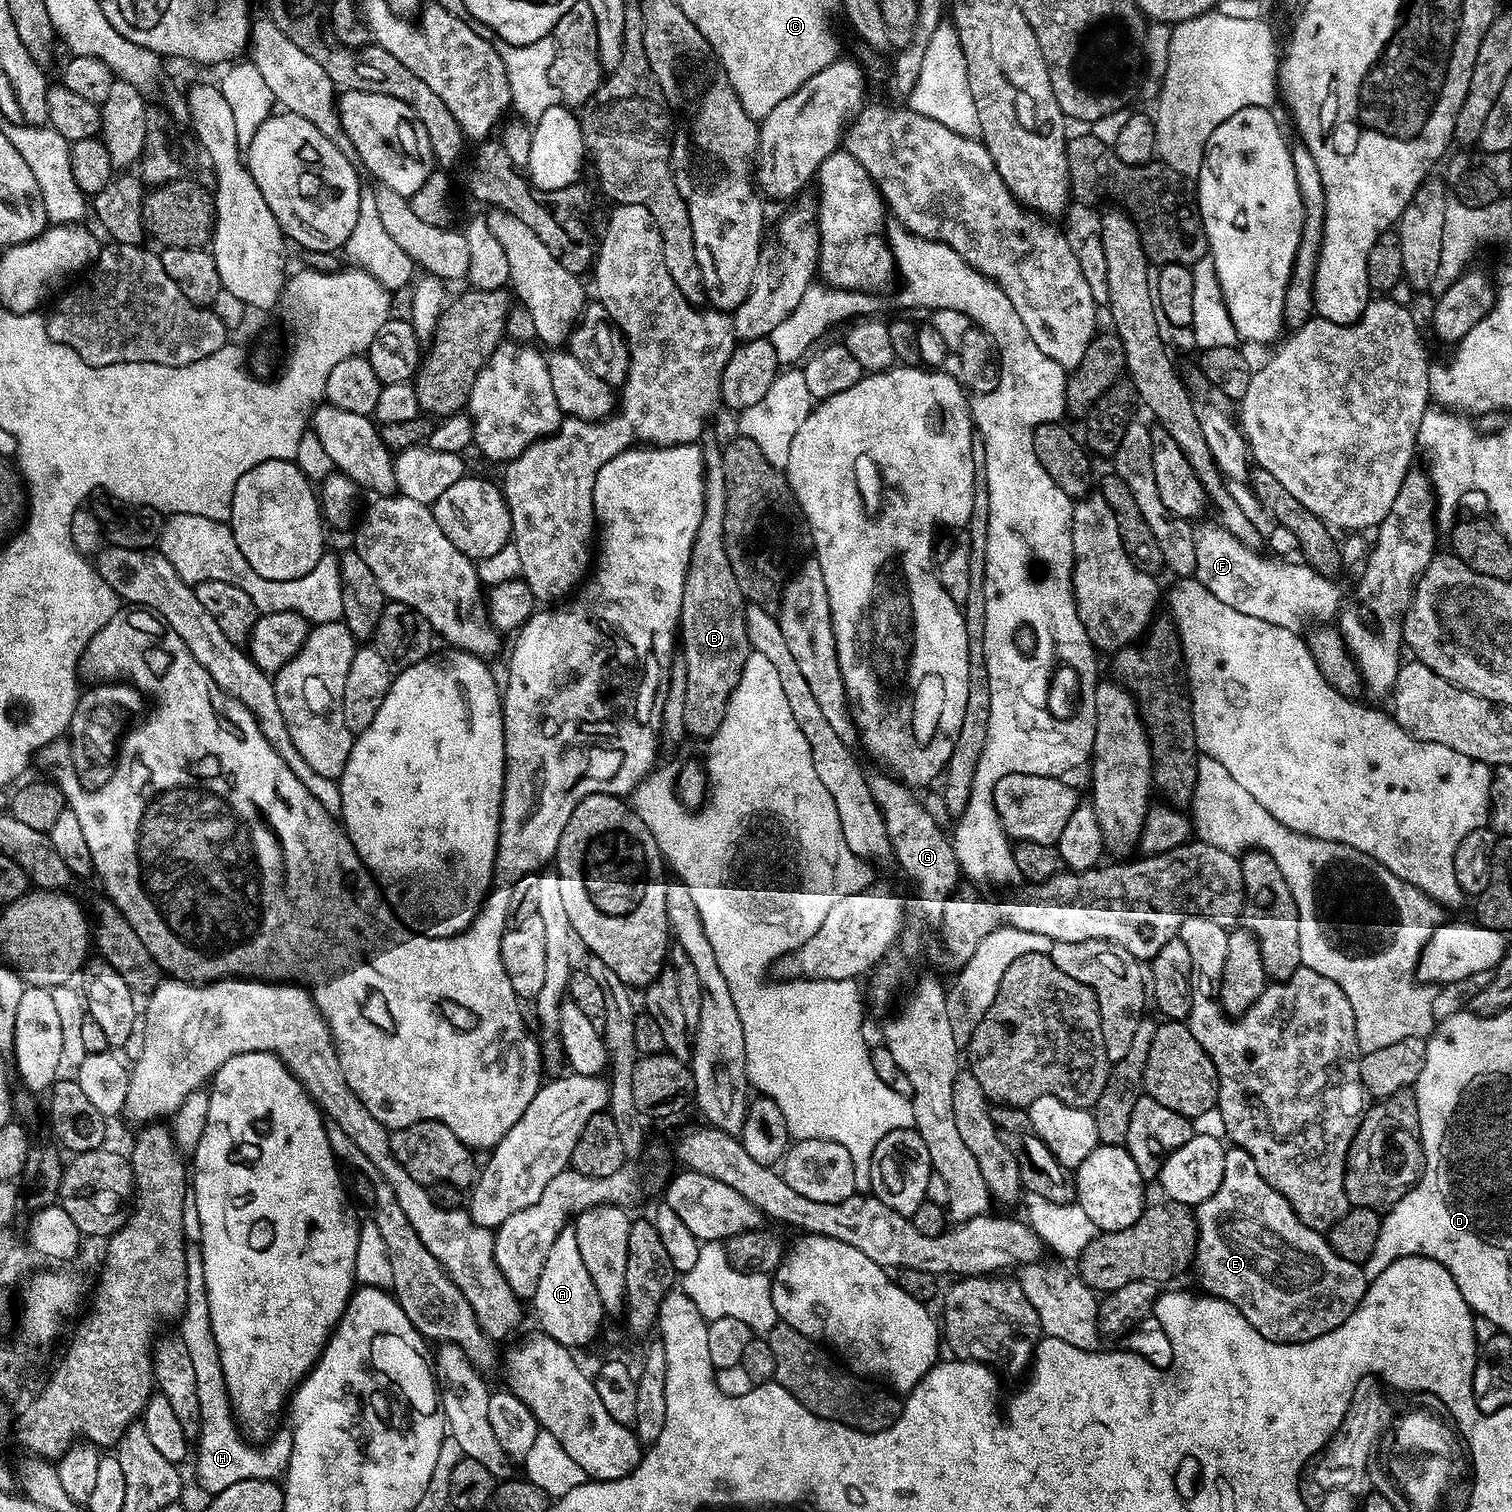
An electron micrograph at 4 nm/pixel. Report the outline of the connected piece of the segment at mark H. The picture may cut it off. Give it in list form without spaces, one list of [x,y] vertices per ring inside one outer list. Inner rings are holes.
[[[192,1244],[187,1247],[186,1264],[187,1294],[184,1312],[178,1322],[178,1334],[182,1342],[186,1342],[186,1350],[190,1350],[190,1362],[194,1362],[194,1378],[198,1382],[200,1430],[194,1444],[196,1480],[208,1494],[217,1494],[238,1482],[276,1480],[283,1477],[288,1466],[289,1437],[277,1435],[269,1439],[263,1447],[253,1446],[242,1435],[236,1423],[228,1397],[226,1378],[222,1374],[218,1342],[214,1342],[214,1326],[210,1322],[210,1298],[206,1294],[205,1264],[199,1245]]]

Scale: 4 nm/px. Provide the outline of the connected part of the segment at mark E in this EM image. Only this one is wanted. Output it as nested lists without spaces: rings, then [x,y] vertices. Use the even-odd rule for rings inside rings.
[[[1235,1146],[1229,1147],[1224,1154],[1224,1173],[1220,1185],[1214,1194],[1210,1194],[1210,1198],[1206,1198],[1202,1203],[1195,1205],[1194,1215],[1196,1218],[1196,1258],[1194,1261],[1194,1273],[1196,1272],[1196,1280],[1201,1284],[1203,1291],[1208,1296],[1221,1296],[1226,1302],[1230,1302],[1240,1315],[1246,1317],[1250,1322],[1250,1326],[1254,1326],[1254,1330],[1258,1330],[1258,1334],[1262,1334],[1262,1338],[1273,1340],[1279,1344],[1301,1344],[1304,1340],[1319,1340],[1322,1334],[1326,1334],[1330,1330],[1334,1330],[1342,1322],[1346,1322],[1346,1318],[1350,1318],[1350,1314],[1354,1309],[1359,1308],[1364,1292],[1369,1286],[1369,1281],[1364,1279],[1364,1269],[1354,1262],[1346,1262],[1346,1258],[1338,1255],[1328,1244],[1328,1237],[1323,1232],[1315,1232],[1310,1226],[1306,1226],[1306,1222],[1302,1222],[1302,1218],[1292,1208],[1292,1204],[1288,1198],[1270,1186],[1262,1174],[1258,1172],[1258,1167],[1254,1164],[1253,1158],[1246,1150]]]

